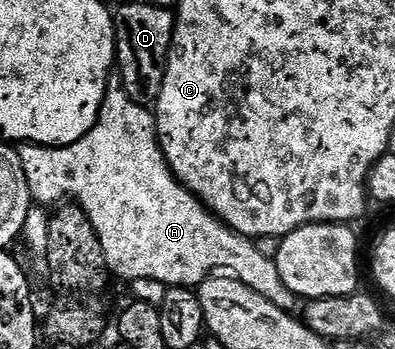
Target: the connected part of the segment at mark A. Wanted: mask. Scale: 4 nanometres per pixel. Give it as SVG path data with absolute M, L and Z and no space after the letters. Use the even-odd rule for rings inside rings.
M112 78L107 82L107 93L103 99L103 105L99 111L99 117L95 125L89 130L89 134L85 134L85 138L81 138L72 144L62 146L44 146L41 144L23 144L18 149L21 158L21 166L25 170L25 178L29 182L29 190L31 191L31 199L36 205L50 206L58 205L60 202L71 201L78 204L79 208L85 212L89 218L89 222L93 224L93 230L97 230L97 238L101 242L101 250L103 258L107 262L108 269L112 273L115 272L123 280L156 280L162 286L178 286L180 288L191 288L197 286L208 276L212 274L226 274L228 276L236 276L241 282L245 282L245 286L249 286L249 290L257 290L257 294L261 294L261 298L269 298L269 302L273 302L273 306L277 306L283 312L294 313L300 307L300 297L294 296L289 290L289 286L285 286L285 282L281 278L281 274L277 270L274 259L270 255L266 256L261 249L258 248L254 239L246 236L240 236L239 233L227 227L222 220L216 218L212 213L208 212L182 184L176 180L171 168L167 164L167 160L163 156L163 151L159 145L159 135L155 132L155 113L150 107L133 102L133 98L129 98L129 94L123 89L122 83L118 79Z

